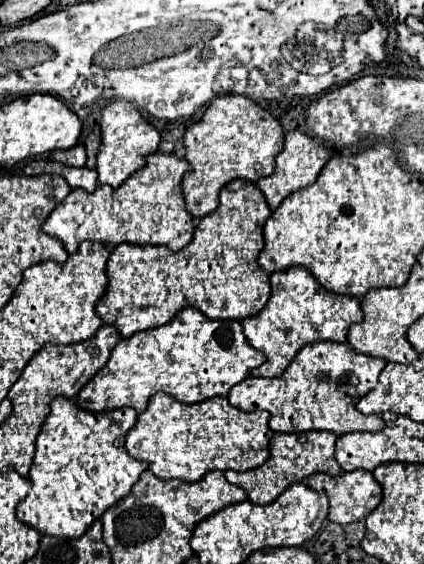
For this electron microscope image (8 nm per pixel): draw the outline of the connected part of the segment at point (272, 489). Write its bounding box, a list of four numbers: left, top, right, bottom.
[224,432,342,504]

